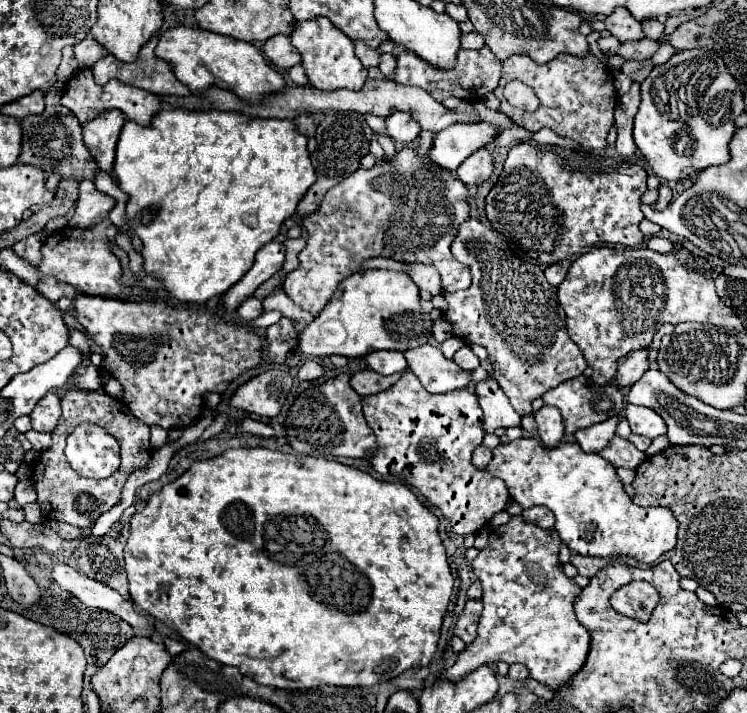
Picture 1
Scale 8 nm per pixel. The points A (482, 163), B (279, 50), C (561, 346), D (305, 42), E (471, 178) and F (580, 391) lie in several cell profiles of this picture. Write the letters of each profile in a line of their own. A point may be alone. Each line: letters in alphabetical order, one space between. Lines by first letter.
A E
B
C
D
F

